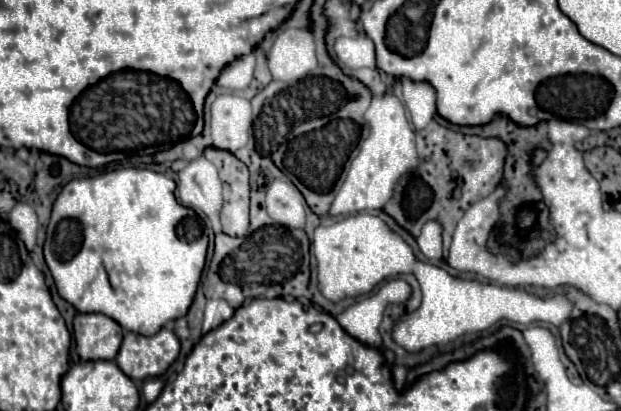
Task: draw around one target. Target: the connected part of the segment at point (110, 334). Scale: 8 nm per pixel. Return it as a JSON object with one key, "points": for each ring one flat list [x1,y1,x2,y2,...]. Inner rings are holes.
{"points":[[77,314,73,334,81,360,115,360,123,340,123,328,105,314]]}

